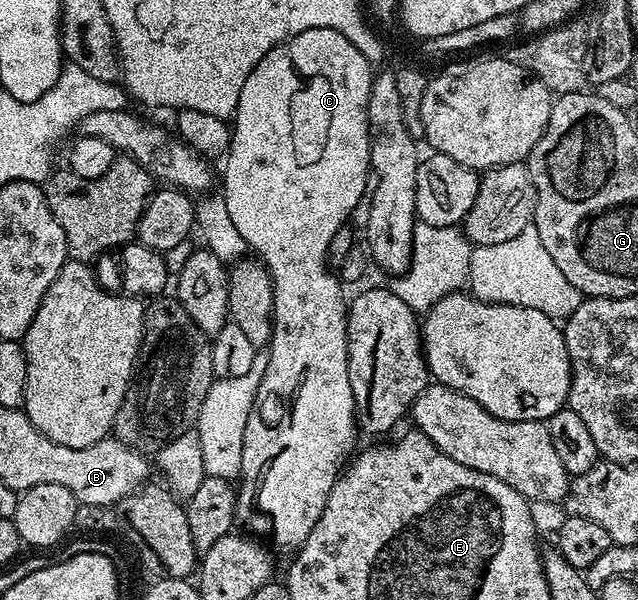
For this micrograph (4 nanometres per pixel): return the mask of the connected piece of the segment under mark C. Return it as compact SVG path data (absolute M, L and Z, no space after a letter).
M308 29L286 40L281 47L271 49L259 61L256 69L248 73L248 81L244 81L244 89L240 89L240 101L232 116L230 150L224 156L226 172L222 175L220 194L228 205L232 225L236 225L236 230L240 233L240 237L244 237L247 248L268 268L270 278L274 280L274 336L270 338L268 344L266 368L262 374L260 389L254 398L252 413L248 413L248 425L244 425L242 474L236 487L236 519L239 524L242 522L247 527L245 530L251 536L270 535L271 541L276 546L283 547L284 550L290 551L289 553L297 552L302 542L308 537L308 533L312 533L316 521L320 521L320 513L324 513L324 505L328 501L328 493L332 493L332 485L342 474L348 460L356 451L356 446L354 447L356 412L352 385L348 381L348 345L346 344L348 299L347 296L342 296L343 284L339 276L328 266L326 254L332 237L338 229L347 226L348 220L363 202L368 191L368 180L372 172L370 169L370 130L366 120L366 110L368 109L371 78L372 64L366 60L364 53L360 53L360 49L356 49L356 45L352 45L352 41L348 41L348 37L344 37L344 33L336 33L336 29Z

